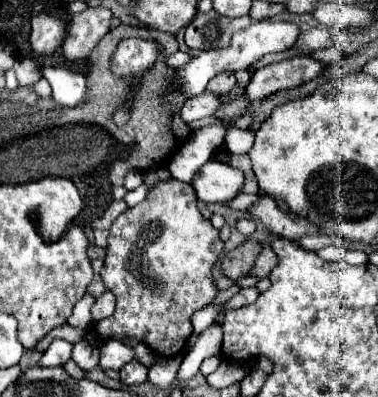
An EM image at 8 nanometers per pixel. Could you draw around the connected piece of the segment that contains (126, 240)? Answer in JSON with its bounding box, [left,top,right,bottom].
[90,179,224,359]

